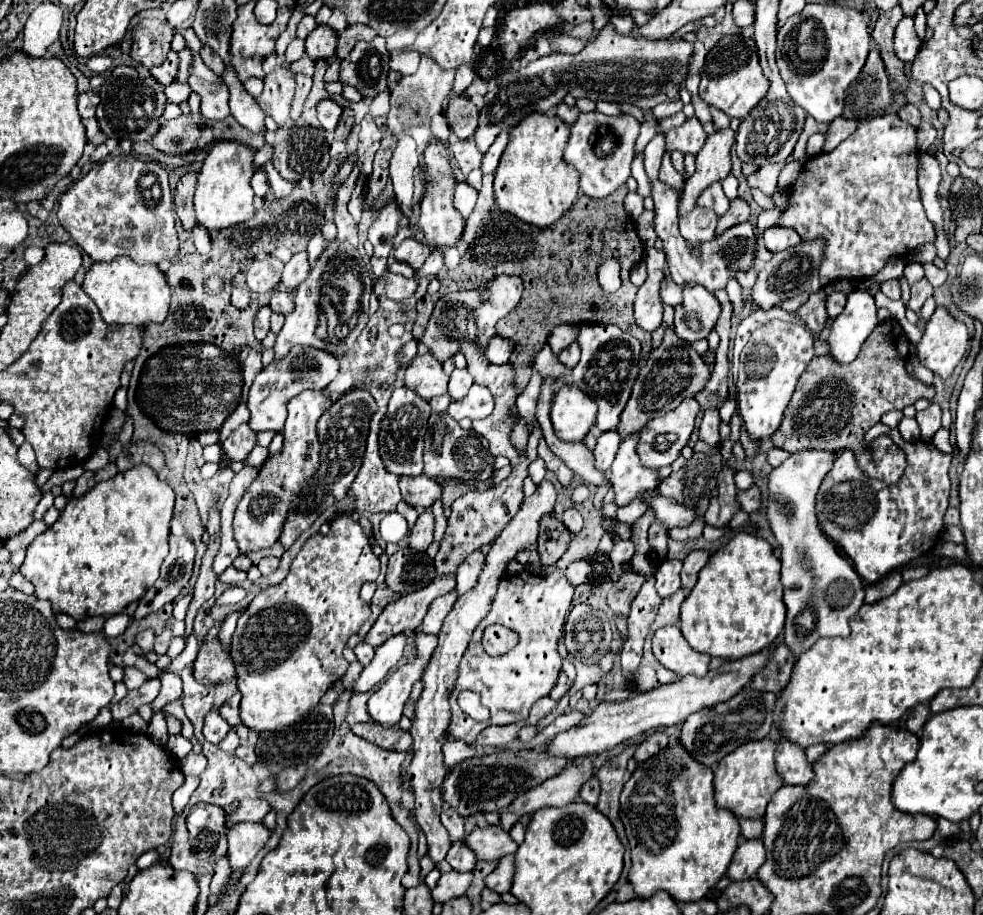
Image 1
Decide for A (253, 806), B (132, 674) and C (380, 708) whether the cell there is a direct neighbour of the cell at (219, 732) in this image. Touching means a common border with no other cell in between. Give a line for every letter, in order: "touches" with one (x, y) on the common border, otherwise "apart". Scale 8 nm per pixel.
A: apart
B: apart
C: apart

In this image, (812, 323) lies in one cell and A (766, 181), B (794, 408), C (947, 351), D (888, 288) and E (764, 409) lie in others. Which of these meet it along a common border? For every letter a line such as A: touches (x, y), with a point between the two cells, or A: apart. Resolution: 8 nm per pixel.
A: apart
B: apart
C: apart
D: apart
E: touches (809, 329)

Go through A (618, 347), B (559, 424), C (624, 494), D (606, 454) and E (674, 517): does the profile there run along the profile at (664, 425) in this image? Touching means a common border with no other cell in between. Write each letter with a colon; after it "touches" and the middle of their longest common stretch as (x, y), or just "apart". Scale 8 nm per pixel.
A: apart
B: apart
C: touches (639, 457)
D: apart
E: apart

